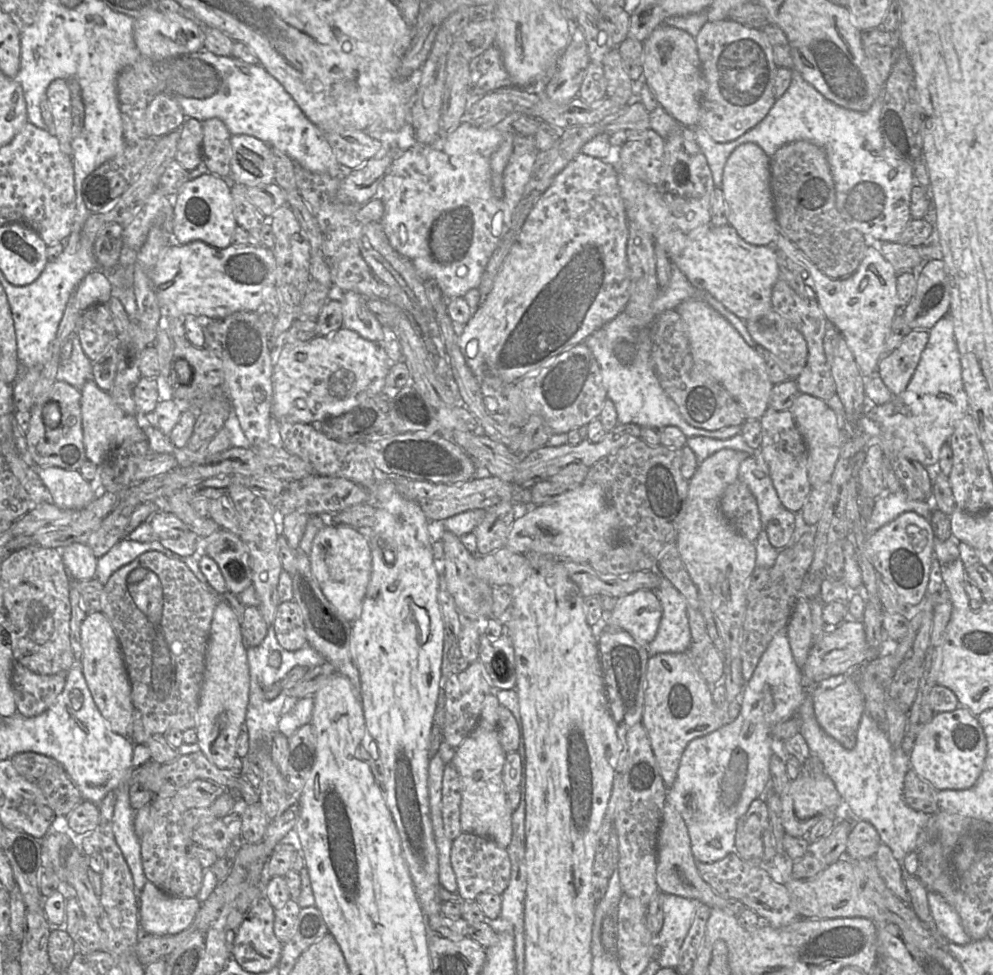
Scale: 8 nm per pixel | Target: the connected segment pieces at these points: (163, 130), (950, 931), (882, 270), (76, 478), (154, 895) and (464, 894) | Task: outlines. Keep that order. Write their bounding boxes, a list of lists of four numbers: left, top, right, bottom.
[[145,93,185,138],[927,892,972,945],[773,232,901,379],[34,467,99,510],[139,881,201,935],[450,832,511,901]]

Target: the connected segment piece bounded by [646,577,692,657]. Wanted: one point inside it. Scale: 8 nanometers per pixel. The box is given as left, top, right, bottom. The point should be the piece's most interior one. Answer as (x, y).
(673, 636)

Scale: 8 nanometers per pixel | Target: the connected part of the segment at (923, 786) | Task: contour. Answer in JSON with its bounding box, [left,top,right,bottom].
[903,768,938,814]

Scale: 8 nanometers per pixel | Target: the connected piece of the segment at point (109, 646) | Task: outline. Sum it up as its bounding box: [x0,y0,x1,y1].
[80,612,133,738]

